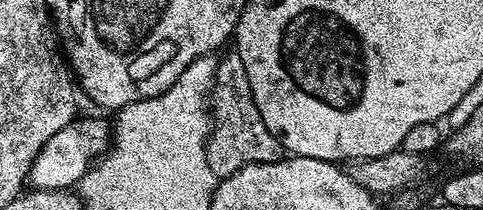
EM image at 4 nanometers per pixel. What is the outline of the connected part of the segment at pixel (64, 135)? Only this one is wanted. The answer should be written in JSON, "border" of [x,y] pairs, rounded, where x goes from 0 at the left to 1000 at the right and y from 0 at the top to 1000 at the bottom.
{"border":[[[161,552],[130,624],[114,624],[97,681],[72,738],[72,776],[60,800],[58,876],[75,900],[149,905],[170,833],[190,805],[197,771],[219,743],[230,710],[230,595],[209,557]]]}

